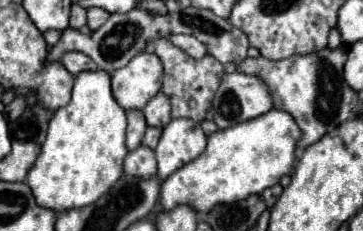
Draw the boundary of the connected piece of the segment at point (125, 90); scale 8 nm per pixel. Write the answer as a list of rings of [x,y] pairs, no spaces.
[[[140,51],[126,67],[112,73],[114,99],[128,109],[144,109],[144,105],[162,87],[162,63],[156,53]]]

